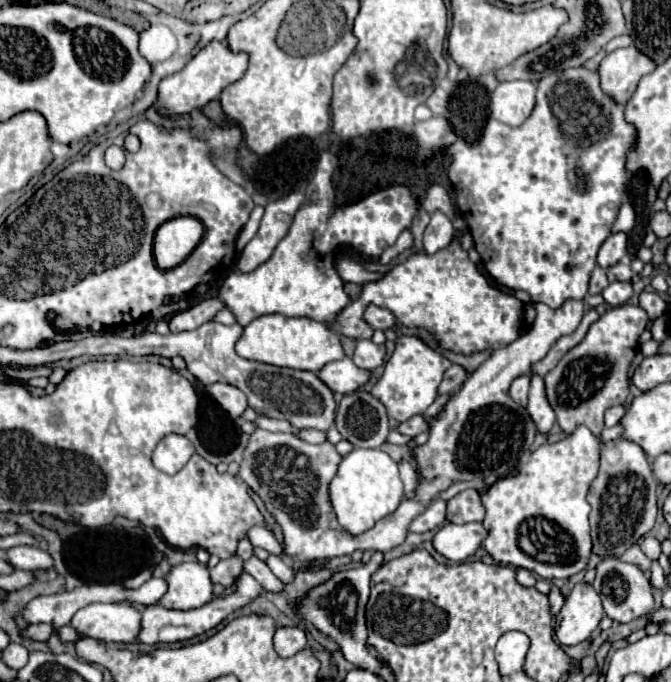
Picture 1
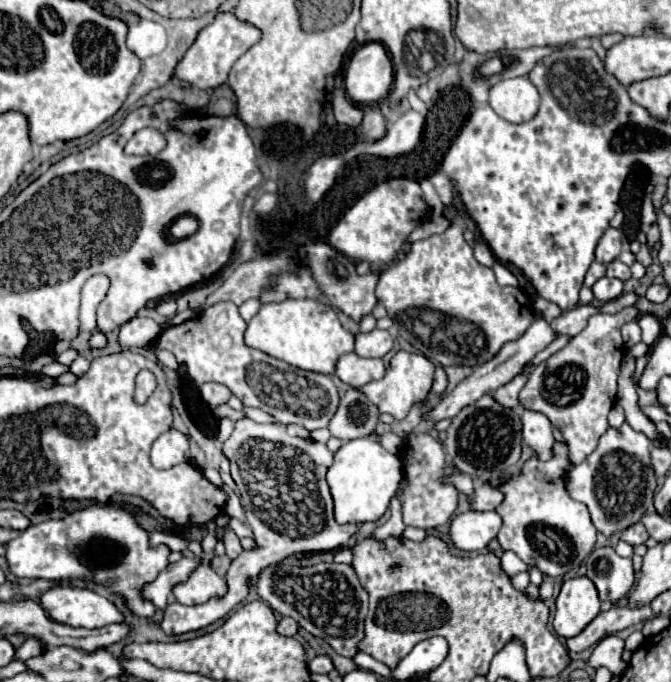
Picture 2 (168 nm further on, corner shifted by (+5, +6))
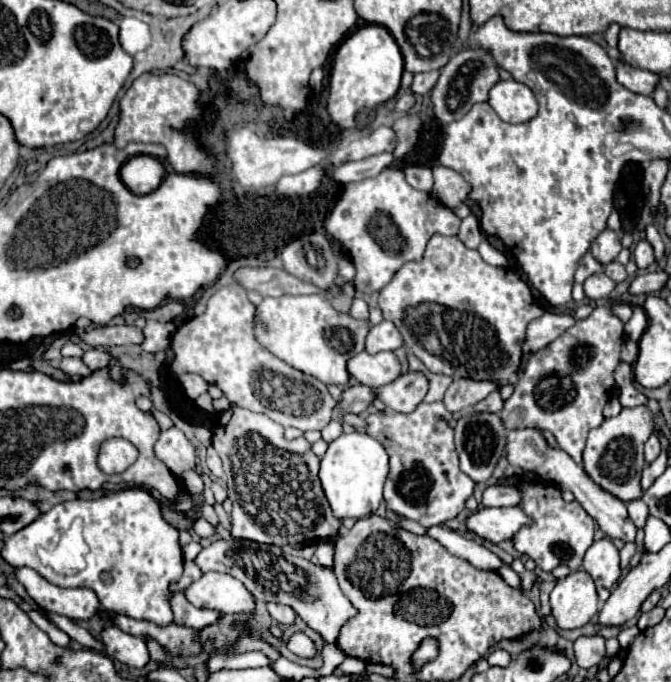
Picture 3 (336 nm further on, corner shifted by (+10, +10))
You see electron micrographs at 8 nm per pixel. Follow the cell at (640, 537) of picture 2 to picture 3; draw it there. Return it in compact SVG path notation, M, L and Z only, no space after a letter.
M518 428L508 432L508 444L506 444L506 458L512 466L524 470L524 472L534 472L540 478L544 478L546 482L558 486L560 490L570 490L574 494L574 498L582 504L582 508L596 520L596 524L600 526L600 530L608 536L608 538L620 538L622 542L634 542L638 528L634 526L634 522L628 516L626 504L622 504L618 498L610 496L608 492L602 492L602 488L598 488L588 476L586 472L582 472L582 466L576 464L564 450L560 448L552 448L548 444L548 440L544 438L540 428Z

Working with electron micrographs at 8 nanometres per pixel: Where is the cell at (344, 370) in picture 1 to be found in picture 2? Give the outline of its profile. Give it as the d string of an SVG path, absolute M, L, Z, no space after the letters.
M355 352L345 354L337 362L335 374L349 386L361 388L371 380L379 380L385 376L385 364L381 358L361 358Z

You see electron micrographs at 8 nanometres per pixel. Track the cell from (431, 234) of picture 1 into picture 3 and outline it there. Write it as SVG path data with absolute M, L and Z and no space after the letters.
M408 166L406 170L406 180L410 186L422 190L422 192L432 192L432 186L434 186L434 180L432 180L432 172L430 168L426 166Z

